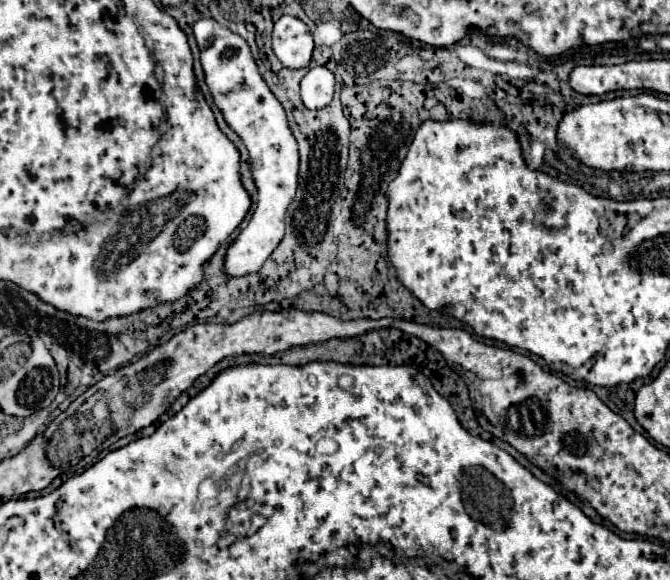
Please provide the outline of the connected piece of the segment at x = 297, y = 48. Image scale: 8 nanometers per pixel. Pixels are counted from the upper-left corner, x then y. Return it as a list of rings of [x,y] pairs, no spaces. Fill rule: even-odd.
[[[283,15],[273,29],[273,51],[289,69],[307,67],[313,51],[313,35],[309,27],[291,15]]]

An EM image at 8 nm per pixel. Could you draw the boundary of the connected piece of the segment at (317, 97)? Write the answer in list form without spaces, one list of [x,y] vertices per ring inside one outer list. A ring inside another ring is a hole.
[[[309,67],[301,79],[301,97],[309,109],[321,109],[333,99],[335,77],[327,67]]]

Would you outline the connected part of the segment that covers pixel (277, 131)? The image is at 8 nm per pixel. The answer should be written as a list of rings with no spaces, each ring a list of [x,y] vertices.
[[[199,19],[193,33],[201,51],[205,83],[209,85],[217,107],[223,111],[229,127],[243,139],[251,155],[251,171],[259,189],[259,203],[249,225],[239,233],[225,255],[225,271],[233,277],[255,273],[283,239],[285,213],[297,191],[299,147],[291,133],[287,115],[279,99],[261,77],[251,49],[243,37],[219,25],[213,19]]]

